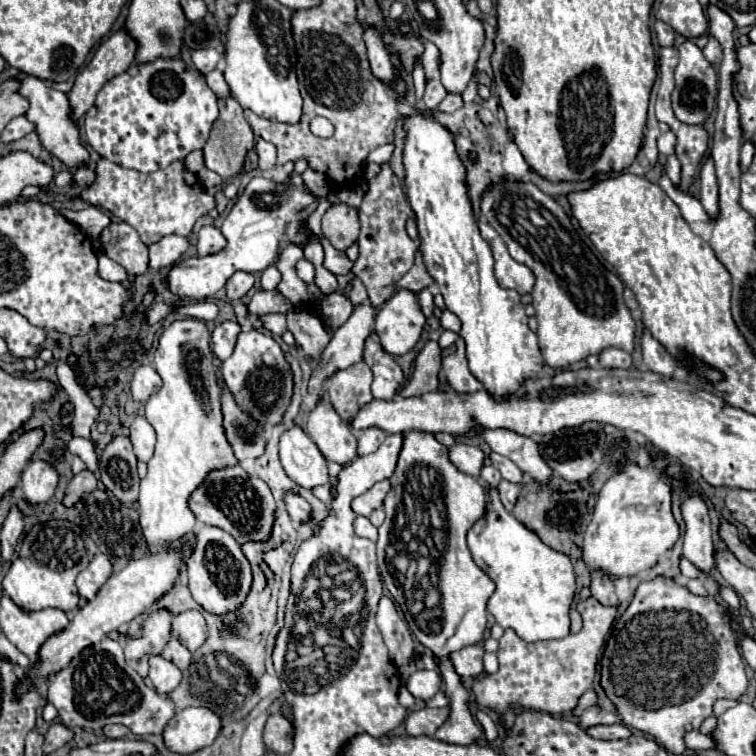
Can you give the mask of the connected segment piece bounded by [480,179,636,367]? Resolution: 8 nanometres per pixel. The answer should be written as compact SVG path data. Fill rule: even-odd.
M500 181L482 195L482 215L498 231L510 255L532 269L536 285L532 305L538 319L538 341L546 365L566 367L606 347L634 351L634 319L624 305L624 285L582 243L564 209L534 183Z

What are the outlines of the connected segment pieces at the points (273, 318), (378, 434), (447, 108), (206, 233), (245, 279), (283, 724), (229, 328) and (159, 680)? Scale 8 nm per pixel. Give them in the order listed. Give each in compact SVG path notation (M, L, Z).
M260 315L260 321L264 329L272 333L284 333L286 331L286 315Z
M368 427L366 431L360 431L358 433L358 455L374 453L382 445L382 439L386 439L386 433L378 427Z
M448 93L448 95L440 101L438 111L442 111L442 113L452 113L452 111L460 109L462 105L464 105L464 103L462 103L462 97L460 97L460 95L452 95L452 93Z
M204 225L198 231L198 255L210 255L216 253L220 249L224 249L226 245L226 237L222 235L222 231L216 225Z
M236 271L236 273L228 279L228 283L226 283L228 299L232 299L232 301L242 299L242 297L254 287L254 283L256 283L254 275L250 275L248 271Z
M274 713L266 721L264 743L276 755L286 755L292 751L292 725L280 713Z
M224 321L216 325L216 329L212 331L212 351L220 361L226 359L234 351L240 331L242 327L236 321Z
M150 655L150 681L154 683L158 693L168 693L172 689L178 687L180 679L182 679L182 671L178 671L178 667L174 667L174 663L170 663L168 659L162 659L162 655Z

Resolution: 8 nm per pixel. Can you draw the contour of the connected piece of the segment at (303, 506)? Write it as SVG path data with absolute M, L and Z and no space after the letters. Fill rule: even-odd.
M286 491L284 503L286 503L286 511L290 513L294 523L302 523L302 521L310 519L310 505L296 491Z

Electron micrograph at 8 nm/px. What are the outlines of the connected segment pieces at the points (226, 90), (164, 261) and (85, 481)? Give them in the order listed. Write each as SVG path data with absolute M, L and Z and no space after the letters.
M218 69L210 71L210 73L206 75L206 83L208 83L208 87L216 93L218 99L228 99L228 97L232 97L232 93L230 93L230 85L226 83L222 71L218 71Z
M166 235L158 243L150 245L150 267L162 269L180 261L188 249L188 239L178 235Z
M82 471L74 475L74 479L66 487L66 505L74 505L82 493L92 493L98 485L98 479L92 471Z

